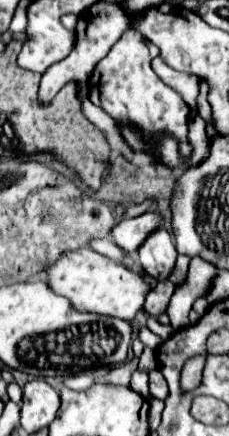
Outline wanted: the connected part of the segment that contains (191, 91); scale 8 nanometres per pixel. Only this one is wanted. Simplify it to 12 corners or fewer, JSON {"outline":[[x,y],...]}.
{"outline":[[160,57],[152,59],[156,75],[176,89],[194,111],[198,83],[194,75],[172,71]]}

